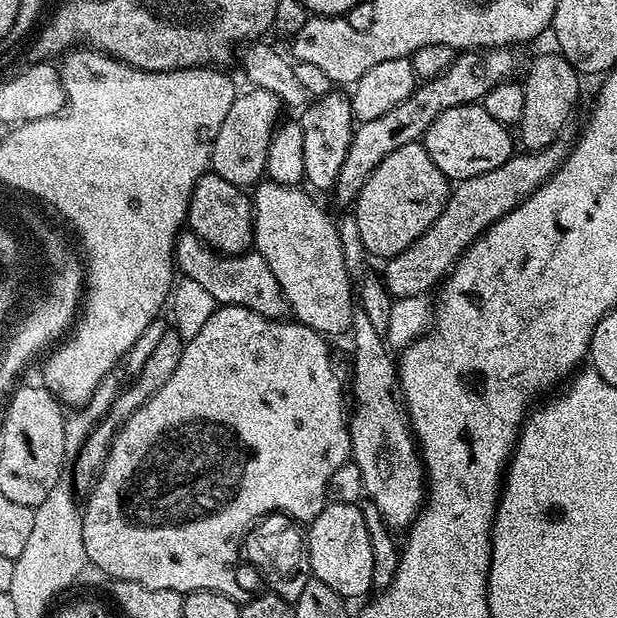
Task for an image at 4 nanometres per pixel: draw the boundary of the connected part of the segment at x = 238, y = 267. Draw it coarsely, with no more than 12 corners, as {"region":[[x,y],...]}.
{"region":[[194,233],[174,264],[217,305],[271,320],[290,309],[260,252],[225,256]]}

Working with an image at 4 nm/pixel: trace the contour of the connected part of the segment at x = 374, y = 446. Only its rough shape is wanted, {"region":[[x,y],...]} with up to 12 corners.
{"region":[[352,317],[351,459],[364,495],[407,529],[424,462],[385,337]]}

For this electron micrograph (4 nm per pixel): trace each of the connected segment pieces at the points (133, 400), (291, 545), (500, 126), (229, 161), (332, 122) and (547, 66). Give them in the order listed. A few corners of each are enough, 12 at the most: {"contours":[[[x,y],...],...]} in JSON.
{"contours":[[[157,338],[136,381],[112,400],[85,438],[71,471],[87,493],[104,467],[112,439],[174,374],[185,341]],[[260,517],[242,556],[267,591],[295,602],[313,580],[301,525]],[[477,102],[442,110],[422,143],[455,182],[513,156],[509,125]],[[249,87],[212,143],[211,171],[242,189],[264,176],[280,99]],[[340,90],[299,113],[304,180],[335,189],[350,150],[352,102]],[[559,51],[532,60],[518,140],[561,139],[581,73]]]}

